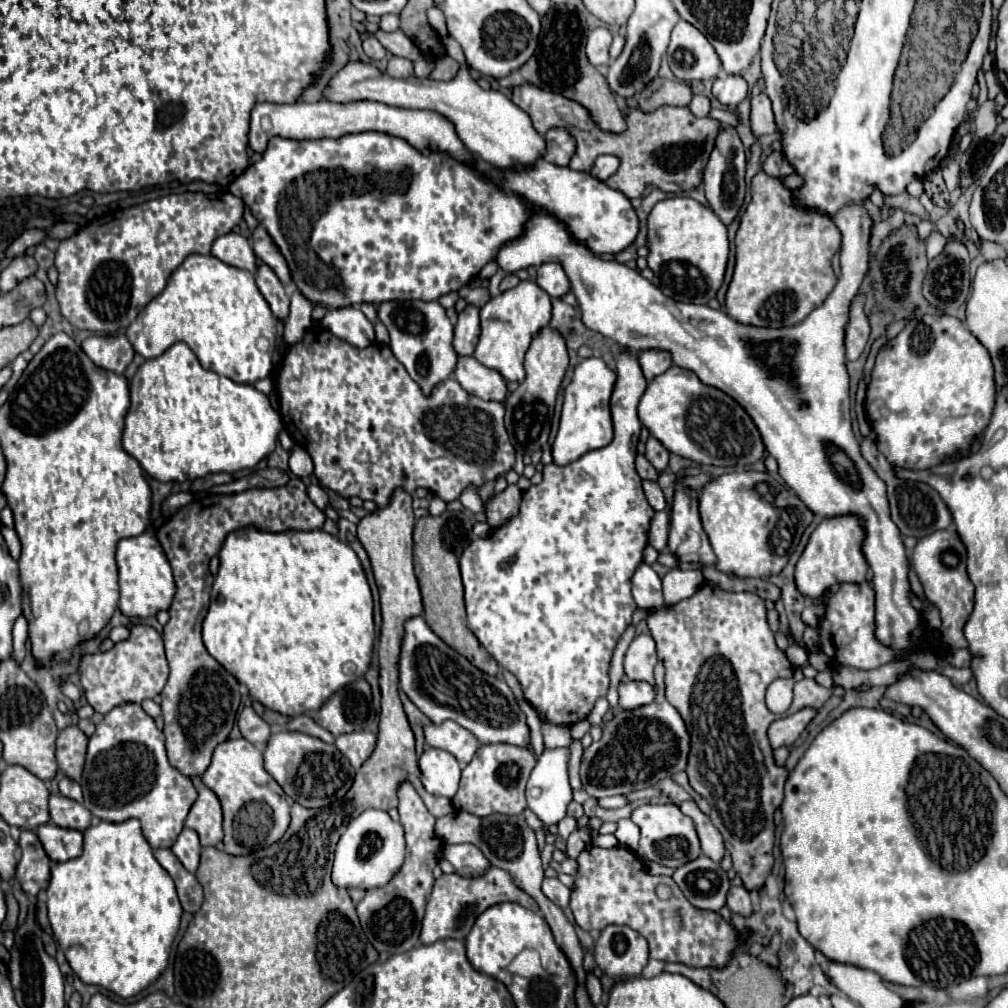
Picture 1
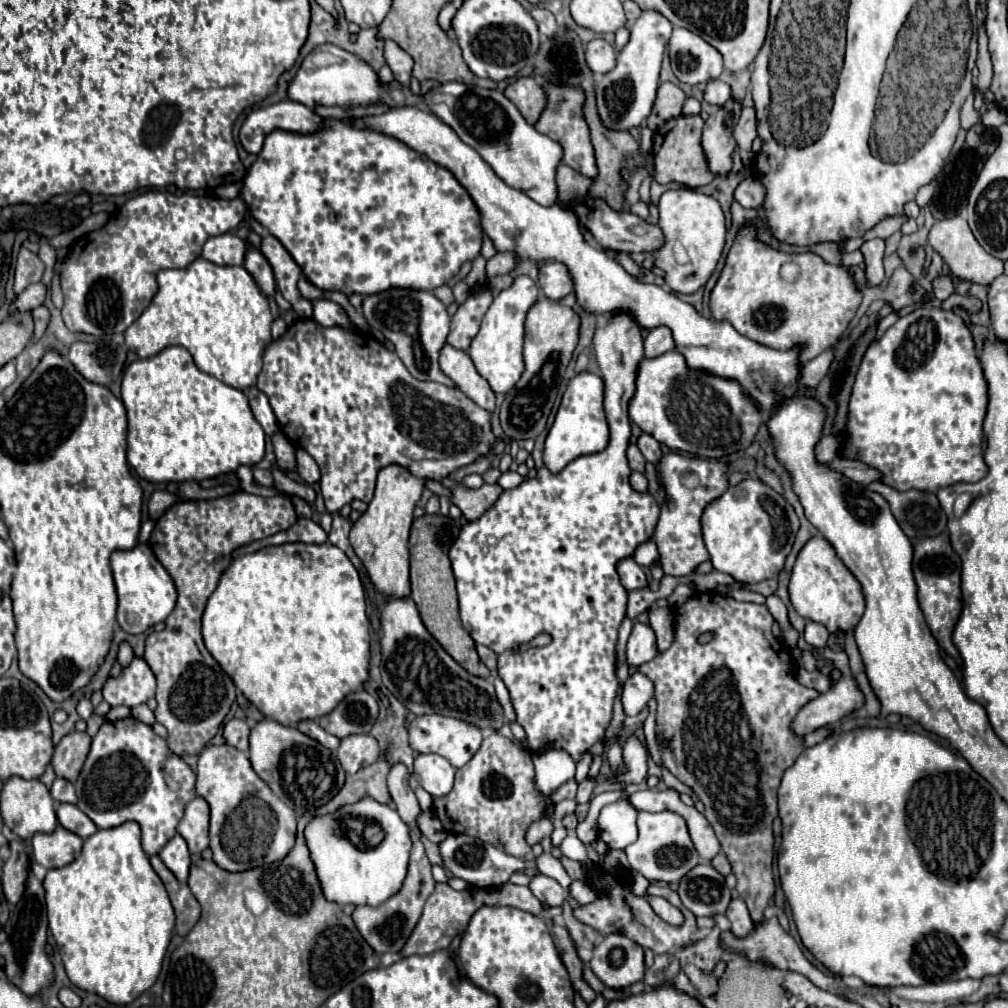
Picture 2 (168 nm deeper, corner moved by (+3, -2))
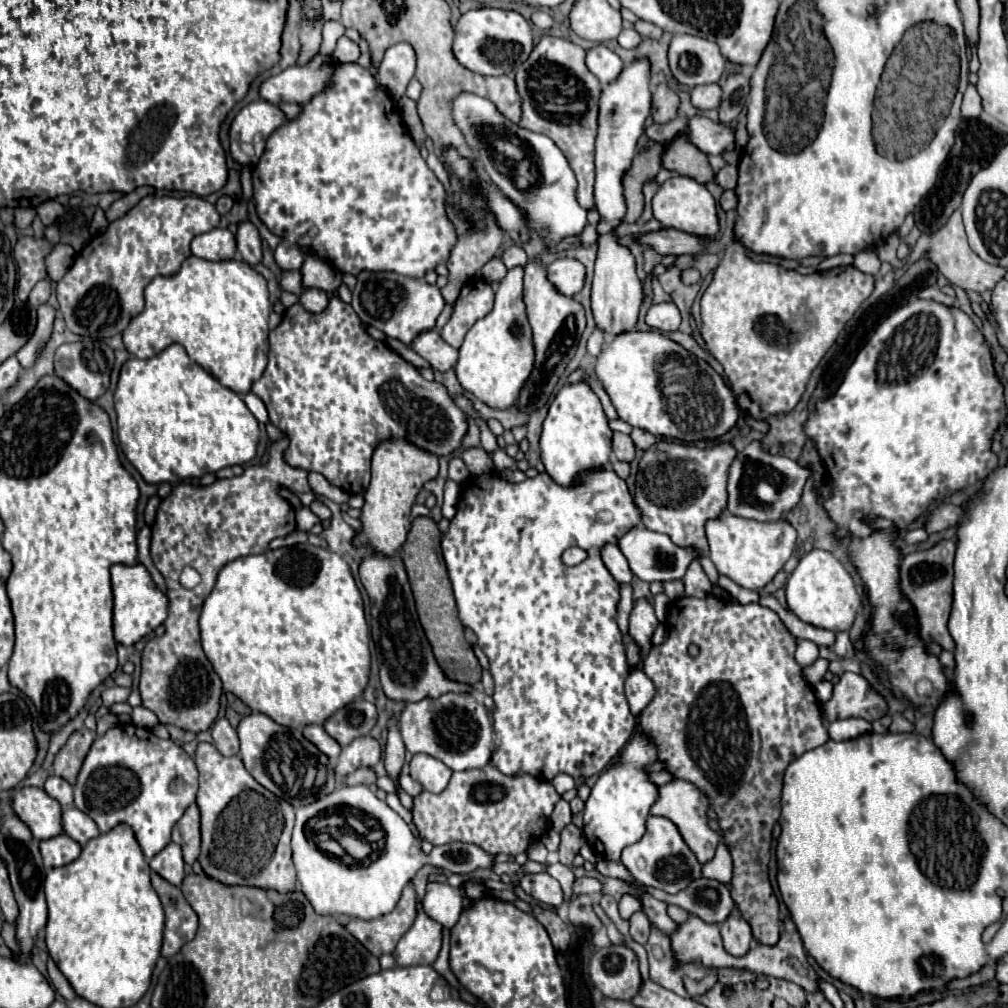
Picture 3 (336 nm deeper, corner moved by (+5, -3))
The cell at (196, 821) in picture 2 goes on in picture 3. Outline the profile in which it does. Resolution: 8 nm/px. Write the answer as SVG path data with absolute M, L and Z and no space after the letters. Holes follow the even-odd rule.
M190 805L182 819L174 825L172 841L182 847L184 861L192 865L200 855L200 811L198 805Z

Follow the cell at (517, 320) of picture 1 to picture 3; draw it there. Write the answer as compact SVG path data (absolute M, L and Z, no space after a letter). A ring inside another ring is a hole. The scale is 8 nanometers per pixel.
M512 267L500 281L494 309L484 319L476 321L466 333L458 363L454 367L460 385L492 409L512 407L534 369L532 329L526 317L526 305L522 301L522 275L522 267Z

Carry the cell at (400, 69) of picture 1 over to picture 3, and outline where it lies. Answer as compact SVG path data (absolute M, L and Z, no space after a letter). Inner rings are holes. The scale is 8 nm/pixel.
M396 43L386 51L376 79L390 93L390 97L398 101L404 95L406 85L414 77L414 69L416 69L416 55L412 45Z

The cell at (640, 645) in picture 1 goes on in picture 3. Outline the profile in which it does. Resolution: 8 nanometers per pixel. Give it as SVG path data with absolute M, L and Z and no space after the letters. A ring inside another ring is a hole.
M638 599L630 613L630 635L640 645L642 655L648 655L648 651L652 649L650 637L656 625L658 625L658 619L654 615L652 603L648 599Z

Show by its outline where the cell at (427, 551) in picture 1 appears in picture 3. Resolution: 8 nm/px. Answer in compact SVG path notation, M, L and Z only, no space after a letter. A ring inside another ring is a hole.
M416 517L412 521L412 527L408 531L408 539L400 549L402 561L406 565L412 593L416 599L416 611L418 619L424 627L424 633L434 649L434 657L438 665L442 665L442 671L450 681L474 685L480 681L482 667L470 647L470 643L464 639L464 625L458 619L458 609L452 593L452 585L448 579L448 571L440 553L440 531L438 525L430 517Z

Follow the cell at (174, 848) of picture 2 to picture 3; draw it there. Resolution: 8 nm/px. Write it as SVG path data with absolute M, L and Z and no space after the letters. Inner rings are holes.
M168 843L158 855L150 859L150 869L156 871L172 885L180 885L184 879L184 859L182 849L176 843Z

